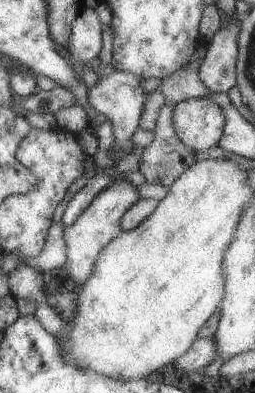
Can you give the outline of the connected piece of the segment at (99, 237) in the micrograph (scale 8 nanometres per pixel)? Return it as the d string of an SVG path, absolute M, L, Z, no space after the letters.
M116 182L105 191L97 194L97 197L88 205L83 213L76 217L73 224L64 229L64 238L67 246L67 257L62 267L68 271L68 277L81 285L91 275L95 260L99 252L112 240L123 233L120 222L121 216L141 198L141 189L137 189L134 184Z

